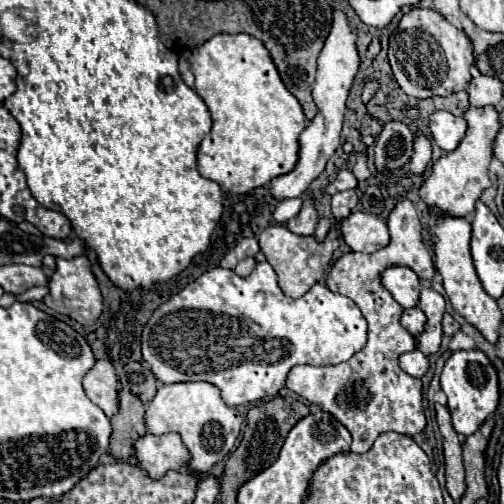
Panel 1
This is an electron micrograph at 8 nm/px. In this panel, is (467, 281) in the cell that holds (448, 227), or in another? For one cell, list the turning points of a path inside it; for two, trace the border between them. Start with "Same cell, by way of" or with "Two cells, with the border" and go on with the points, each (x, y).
Same cell, by way of (450, 256), (465, 268)

